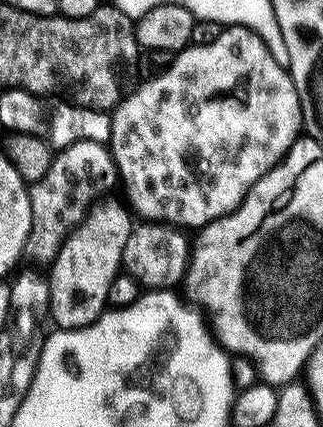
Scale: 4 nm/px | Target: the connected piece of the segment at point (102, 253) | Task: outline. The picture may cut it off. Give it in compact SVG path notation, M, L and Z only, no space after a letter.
M110 199L99 200L90 206L82 222L66 236L49 266L48 317L55 321L58 329L79 329L91 325L102 316L107 308L108 287L112 287L112 283L120 276L124 243L128 243L128 235L132 235L136 221L131 210L121 200L106 200Z

